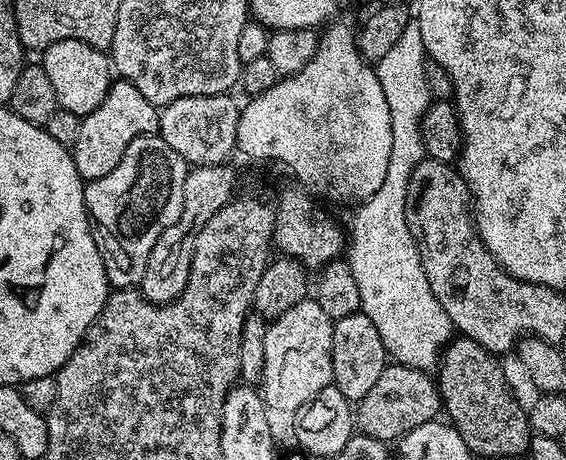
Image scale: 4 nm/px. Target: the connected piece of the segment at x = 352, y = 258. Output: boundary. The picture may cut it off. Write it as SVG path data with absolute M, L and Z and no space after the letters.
M412 24L401 32L397 44L377 63L381 92L389 103L389 124L393 128L393 149L389 151L389 169L373 196L358 207L349 226L349 245L345 260L351 266L361 292L361 312L373 320L388 355L400 366L434 371L444 346L453 337L453 327L445 308L433 296L413 232L405 220L405 204L413 168L423 161L421 120L431 107L432 96L426 83L427 49L421 40L421 28Z

